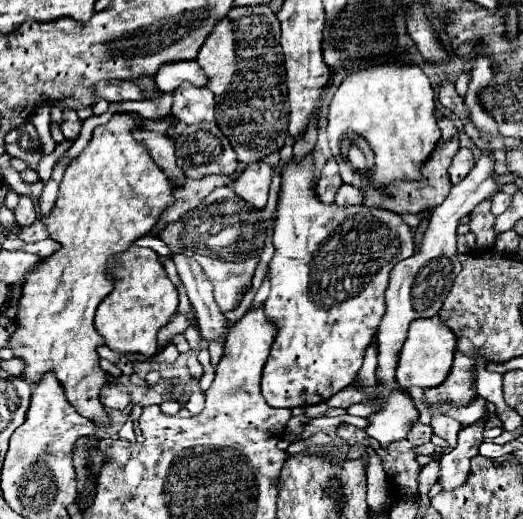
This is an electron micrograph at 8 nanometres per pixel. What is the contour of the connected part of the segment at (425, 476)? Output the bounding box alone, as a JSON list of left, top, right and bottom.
[418,458,440,496]

